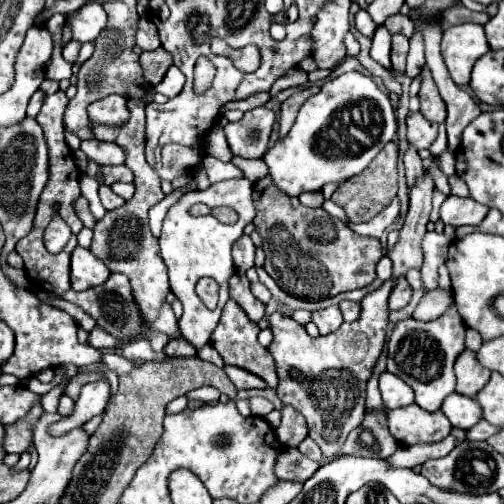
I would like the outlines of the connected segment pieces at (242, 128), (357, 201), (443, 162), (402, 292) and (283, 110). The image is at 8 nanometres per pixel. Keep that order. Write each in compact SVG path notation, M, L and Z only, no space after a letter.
M260 107L260 109L246 111L240 121L228 123L224 131L232 153L240 157L260 159L268 149L268 139L274 119L276 115L272 109Z
M388 143L360 175L344 181L334 191L332 201L346 211L350 223L366 223L392 203L392 199L398 193L398 165L396 163L398 163L398 147L396 143Z
M444 151L440 157L438 157L438 163L440 163L440 167L442 167L442 171L450 177L450 175L454 175L456 171L454 171L454 153L452 151Z
M402 277L402 279L398 279L396 287L392 289L388 305L390 305L390 309L398 311L398 309L406 307L406 305L410 303L410 299L412 299L412 287L410 287L410 285L408 285L408 281Z
M312 85L312 87L308 87L308 89L302 89L302 91L298 91L296 95L288 97L288 99L282 103L282 107L280 107L280 135L286 135L286 133L290 131L292 123L294 123L294 119L296 119L296 113L298 113L298 109L302 107L302 103L304 103L308 97L316 95L318 91L320 91L320 87L318 87L318 85Z

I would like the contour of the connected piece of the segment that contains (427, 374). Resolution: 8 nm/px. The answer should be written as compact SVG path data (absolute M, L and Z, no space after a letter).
M452 303L444 315L434 321L400 321L390 339L388 339L388 371L398 375L404 383L408 383L416 393L416 403L426 411L436 411L442 407L444 399L454 393L456 377L454 377L454 361L466 349L464 335L468 325L460 317L456 305Z

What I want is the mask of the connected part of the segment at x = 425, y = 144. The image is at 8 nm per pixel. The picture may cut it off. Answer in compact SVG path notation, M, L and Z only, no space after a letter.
M412 113L406 117L406 135L408 135L408 143L412 147L416 147L418 151L420 149L428 149L432 145L432 141L436 139L436 131L438 131L438 125L424 119L424 115L418 113Z

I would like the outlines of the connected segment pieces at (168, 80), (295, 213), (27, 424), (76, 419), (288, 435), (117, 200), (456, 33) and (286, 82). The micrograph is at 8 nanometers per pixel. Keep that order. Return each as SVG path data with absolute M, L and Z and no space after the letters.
M172 65L172 67L166 71L164 79L162 79L158 85L154 85L154 91L156 91L156 93L162 93L162 95L168 97L168 99L172 99L172 97L176 97L176 95L182 91L184 81L186 81L186 77L182 75L182 71Z
M268 177L254 183L254 205L258 211L254 225L264 239L264 269L288 295L318 301L360 289L376 279L374 267L382 257L380 239L360 237L342 221L336 225L334 217L320 207L308 209L298 197L282 195Z
M36 403L30 413L20 419L18 423L14 425L6 425L6 439L4 439L4 447L6 447L6 453L24 453L30 443L32 443L32 431L34 431L34 425L38 423L40 415L42 415L42 407L40 403Z
M98 379L94 383L88 383L82 387L82 393L76 401L76 407L72 411L72 415L64 417L60 423L52 425L50 427L50 433L52 435L60 435L64 431L70 431L72 427L78 427L78 425L84 425L88 419L92 419L94 415L98 415L106 403L108 403L108 397L110 397L110 389L108 389L108 379Z
M284 405L282 423L276 429L276 437L280 439L280 443L284 443L284 447L298 447L306 435L308 431L304 417L296 409Z
M102 185L100 189L98 189L98 193L100 193L100 199L102 199L102 205L110 211L110 209L116 209L116 207L120 207L122 203L124 203L124 199L122 197L118 197L108 185Z
M462 23L444 31L442 57L456 85L470 83L470 71L486 51L490 51L490 45L482 25Z
M292 69L288 71L288 75L280 77L274 85L272 85L272 91L270 91L270 97L276 97L280 91L288 89L288 87L300 87L300 85L306 85L308 83L308 75L302 71L302 69Z

